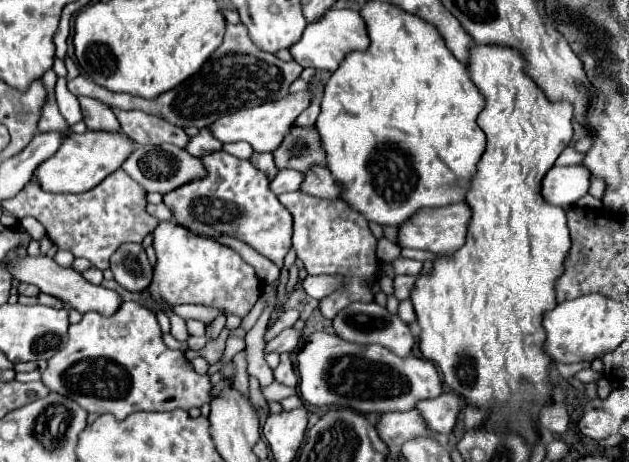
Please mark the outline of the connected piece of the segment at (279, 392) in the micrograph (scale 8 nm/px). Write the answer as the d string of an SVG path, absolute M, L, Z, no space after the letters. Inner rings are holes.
M274 381L270 387L262 389L262 393L264 393L264 397L266 397L268 401L276 401L276 403L288 397L288 395L286 395L286 389L284 389L284 385L280 385L278 381Z

